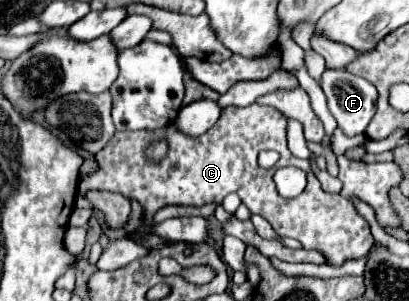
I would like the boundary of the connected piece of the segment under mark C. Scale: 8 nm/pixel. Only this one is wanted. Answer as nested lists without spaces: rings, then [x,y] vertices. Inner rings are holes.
[[[251,104],[251,106],[245,106],[245,108],[239,108],[239,106],[227,106],[221,110],[221,118],[217,120],[217,124],[213,128],[209,128],[205,134],[197,136],[197,138],[189,138],[185,134],[181,134],[173,124],[169,128],[161,128],[161,130],[139,130],[139,132],[115,132],[113,138],[107,142],[107,146],[97,152],[97,160],[101,164],[101,170],[95,172],[93,176],[89,176],[87,180],[83,180],[79,184],[79,194],[85,194],[87,190],[111,190],[111,192],[123,192],[125,198],[129,200],[137,200],[143,208],[145,208],[145,232],[149,232],[149,226],[153,224],[151,216],[163,208],[163,206],[169,206],[169,204],[189,204],[189,206],[203,206],[207,202],[221,202],[229,192],[235,192],[239,194],[241,202],[251,210],[251,214],[259,214],[263,216],[271,226],[273,230],[277,232],[277,236],[289,236],[289,238],[295,238],[303,244],[303,248],[309,248],[309,250],[319,250],[327,256],[329,264],[341,264],[349,258],[361,258],[363,254],[369,252],[369,248],[373,246],[373,236],[371,236],[371,230],[369,230],[369,222],[357,214],[357,210],[353,208],[353,202],[351,200],[345,200],[341,194],[327,194],[323,188],[321,188],[321,182],[317,180],[317,176],[311,172],[311,166],[309,166],[309,160],[301,160],[301,158],[295,158],[289,148],[287,148],[287,118],[271,108],[271,106],[261,106],[261,104]],[[159,138],[167,138],[169,140],[169,152],[167,156],[159,162],[159,164],[151,164],[147,162],[143,150],[159,140]],[[261,150],[275,150],[281,154],[279,162],[265,170],[259,166],[257,162],[257,156]],[[281,166],[297,166],[301,170],[305,170],[307,174],[307,188],[297,196],[297,198],[281,198],[277,194],[277,188],[275,188],[275,182],[273,182],[273,174],[277,168]]]

